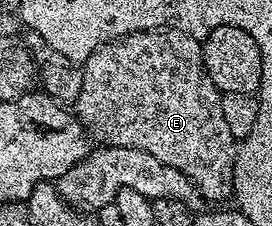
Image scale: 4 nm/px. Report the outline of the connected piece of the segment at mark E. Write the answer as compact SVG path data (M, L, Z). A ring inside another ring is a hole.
M169 29L167 32L145 32L142 34L127 34L125 38L117 38L115 42L108 42L99 46L82 64L82 92L78 92L78 100L74 104L74 113L80 119L84 129L88 131L97 143L104 146L133 146L139 150L150 152L154 160L182 172L190 179L193 186L201 195L213 198L216 204L220 204L224 197L231 195L236 180L236 151L238 139L232 135L222 113L222 100L220 89L210 80L210 76L204 70L204 47L201 39L191 38L188 34L182 34L178 30Z

